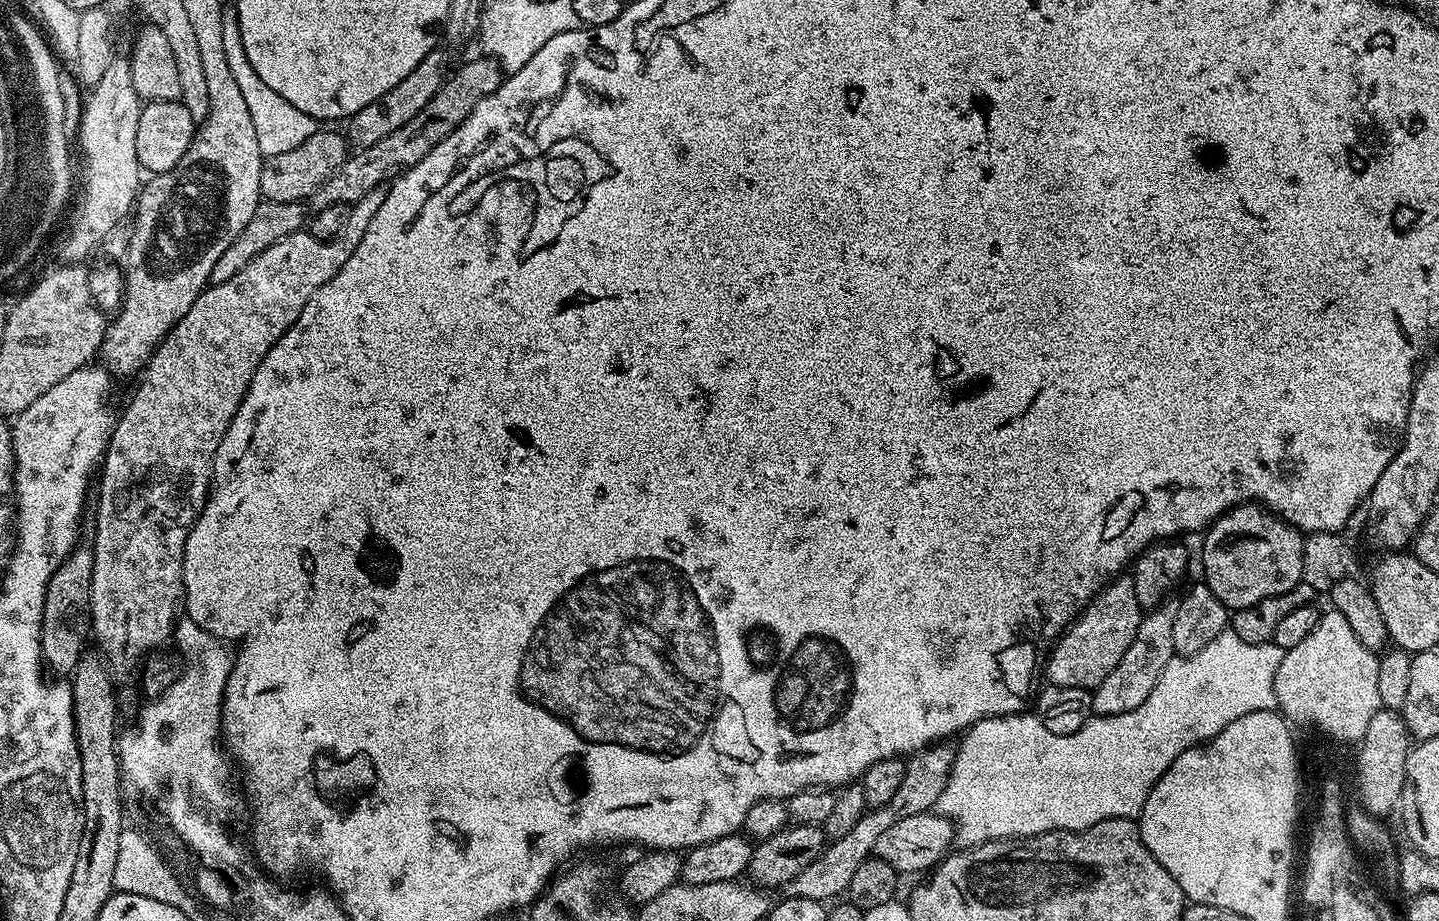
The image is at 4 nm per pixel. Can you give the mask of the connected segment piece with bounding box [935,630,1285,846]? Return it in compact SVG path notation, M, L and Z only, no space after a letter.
M1225 630L1222 634L1218 634L1218 638L1214 638L1214 642L1202 646L1202 650L1189 656L1173 656L1170 663L1162 670L1154 690L1150 690L1146 702L1142 702L1142 706L1138 706L1138 710L1130 710L1126 714L1114 714L1113 716L1093 715L1092 719L1087 720L1082 726L1082 730L1078 730L1074 734L1065 736L1050 734L1050 730L1046 730L1046 726L1042 726L1039 718L1028 710L1016 712L1012 716L995 716L980 720L963 733L964 741L956 748L956 761L952 764L946 786L936 802L935 811L945 816L947 820L951 820L955 843L960 846L975 846L991 840L1010 840L1017 836L1037 836L1043 832L1081 832L1098 822L1106 822L1110 818L1131 820L1139 817L1146 798L1158 782L1158 778L1162 778L1162 774L1166 774L1166 770L1182 753L1190 750L1196 744L1205 744L1207 740L1214 738L1222 730L1226 730L1226 726L1230 726L1230 722L1238 722L1238 718L1242 718L1246 714L1270 712L1277 707L1274 676L1278 674L1278 666L1282 662L1284 654L1285 649L1280 648L1277 644L1242 642L1242 638L1238 638L1238 634L1234 634L1231 630Z

